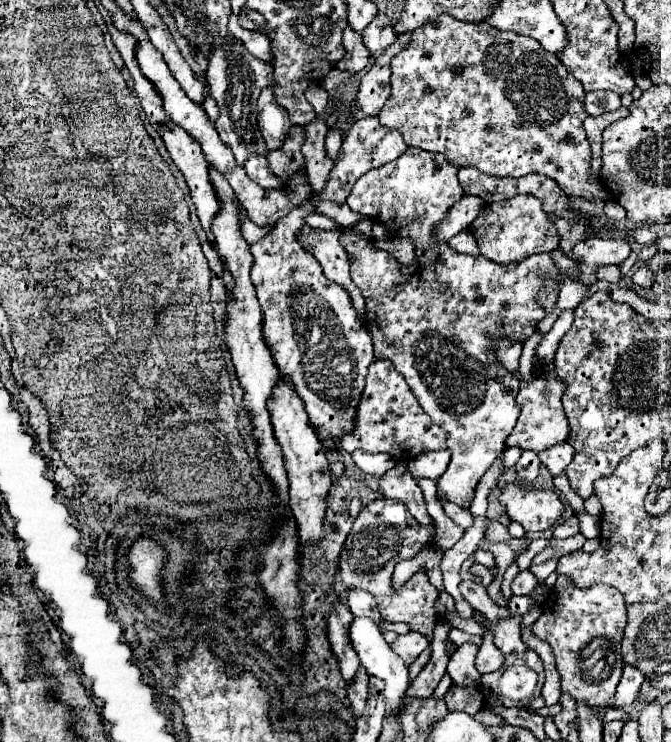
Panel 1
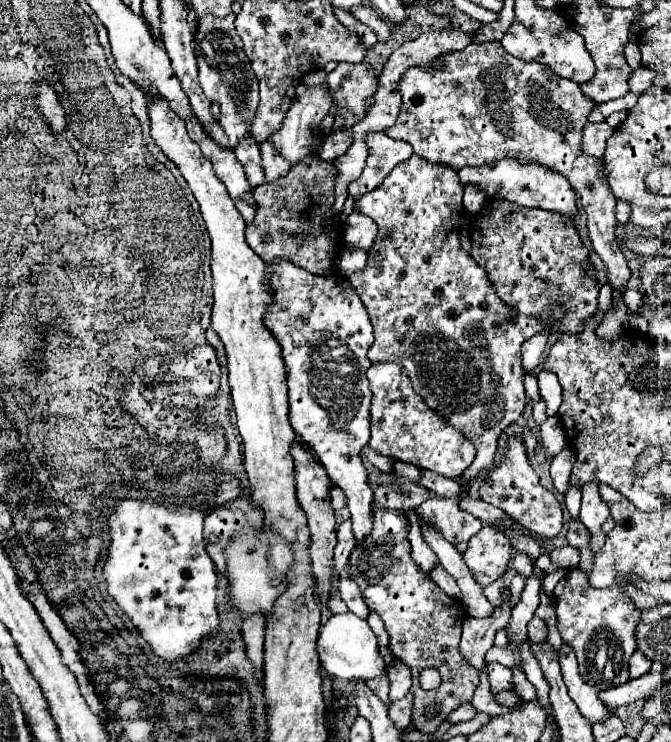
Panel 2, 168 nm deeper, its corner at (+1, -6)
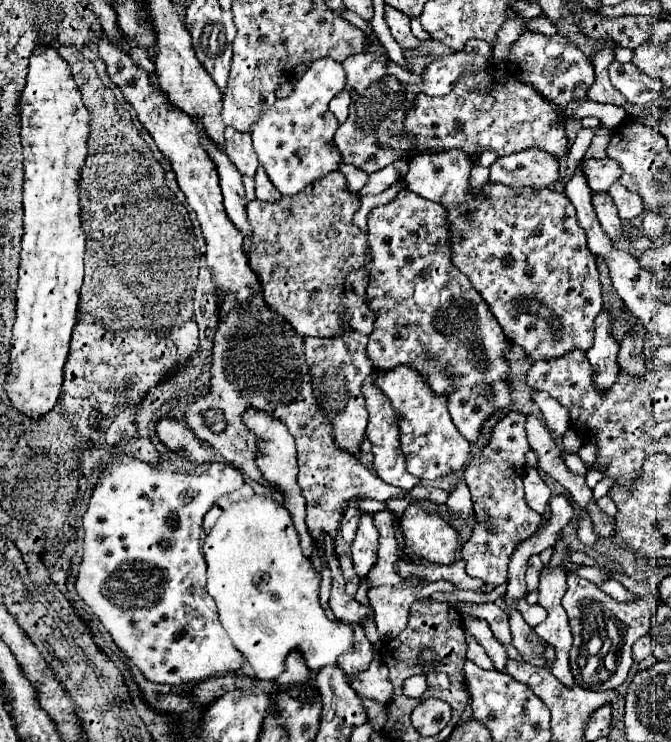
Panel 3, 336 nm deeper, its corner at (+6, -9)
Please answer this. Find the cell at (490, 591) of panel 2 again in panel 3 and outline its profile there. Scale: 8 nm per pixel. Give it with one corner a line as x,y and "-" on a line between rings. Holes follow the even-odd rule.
496,603
464,605
464,615
466,615
466,617
474,617
474,619
482,619
482,621
490,623
488,627
492,629
494,637
496,637
502,645
510,645
510,643
512,643
510,625
508,625
508,615
506,615
506,611
500,609

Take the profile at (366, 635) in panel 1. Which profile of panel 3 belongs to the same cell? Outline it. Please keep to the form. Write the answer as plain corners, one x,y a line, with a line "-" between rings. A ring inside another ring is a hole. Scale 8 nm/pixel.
252,495
234,503
218,517
216,525
206,535
204,557
208,565
208,595
216,601
220,621
236,649
250,663
254,677
274,681
280,673
284,673
286,657
292,651
300,653
306,667
316,673
324,665
336,663
342,653
352,649
352,629
344,627
342,623
332,623
320,605
322,573
312,559
304,557
298,531
284,503
268,495

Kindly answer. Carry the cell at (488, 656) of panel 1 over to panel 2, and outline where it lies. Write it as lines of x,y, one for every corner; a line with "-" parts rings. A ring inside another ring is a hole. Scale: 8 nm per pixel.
487,668
483,672
479,672
479,686
477,686
477,692
473,694
473,700
471,704
475,706
477,712
487,712
487,714
493,714
493,716
499,716
499,714
505,714
505,712
513,712
517,708
523,708
523,704
515,704
515,706
501,706
493,700
491,692
489,692
489,672

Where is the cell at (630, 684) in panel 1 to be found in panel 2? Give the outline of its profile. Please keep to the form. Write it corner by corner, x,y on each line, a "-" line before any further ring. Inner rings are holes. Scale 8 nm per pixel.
635,652
633,656
631,656
631,668
629,668
629,680
633,680
633,678
639,678
639,676
643,676
643,674
647,674
649,672
649,662
645,660
645,656
641,654
641,652

